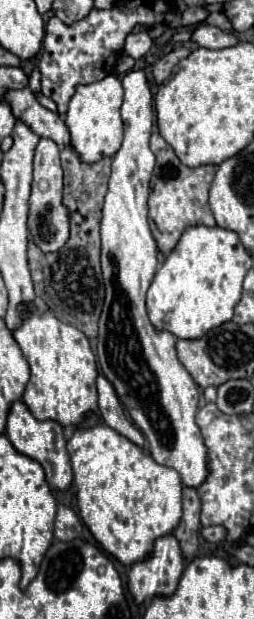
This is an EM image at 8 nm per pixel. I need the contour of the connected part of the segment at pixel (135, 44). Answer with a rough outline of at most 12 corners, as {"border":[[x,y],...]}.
{"border":[[147,31],[125,39],[125,53],[141,59],[151,49]]}

